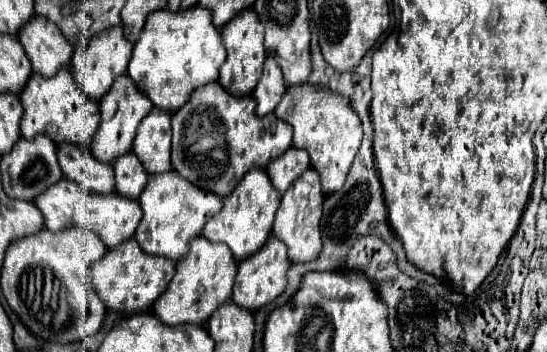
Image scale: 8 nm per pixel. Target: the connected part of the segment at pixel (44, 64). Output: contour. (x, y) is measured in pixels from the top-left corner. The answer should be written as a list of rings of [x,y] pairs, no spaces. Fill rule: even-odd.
[[[33,16],[25,28],[17,34],[25,54],[31,60],[33,72],[53,76],[63,66],[71,64],[73,46],[61,34],[61,30],[45,16]]]

